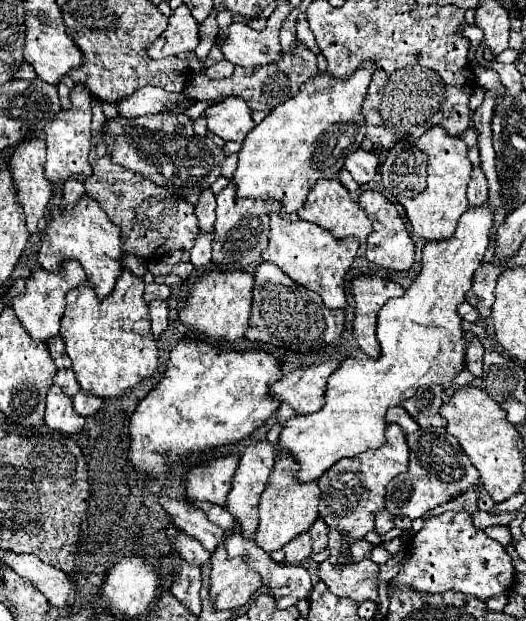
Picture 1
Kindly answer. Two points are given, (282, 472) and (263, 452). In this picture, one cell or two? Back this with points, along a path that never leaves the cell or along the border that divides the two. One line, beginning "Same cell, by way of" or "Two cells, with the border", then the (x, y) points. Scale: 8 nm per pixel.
Two cells, with the border (254, 539), (257, 526), (259, 525), (258, 513), (261, 494), (263, 494), (267, 487), (276, 457)

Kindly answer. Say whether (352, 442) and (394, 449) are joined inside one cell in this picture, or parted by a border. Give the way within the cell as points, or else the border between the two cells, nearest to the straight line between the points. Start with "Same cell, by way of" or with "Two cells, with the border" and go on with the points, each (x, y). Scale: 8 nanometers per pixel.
Two cells, with the border (318, 481), (341, 458), (353, 458), (353, 456), (358, 456), (367, 450), (384, 446), (386, 444), (386, 427), (388, 424)

